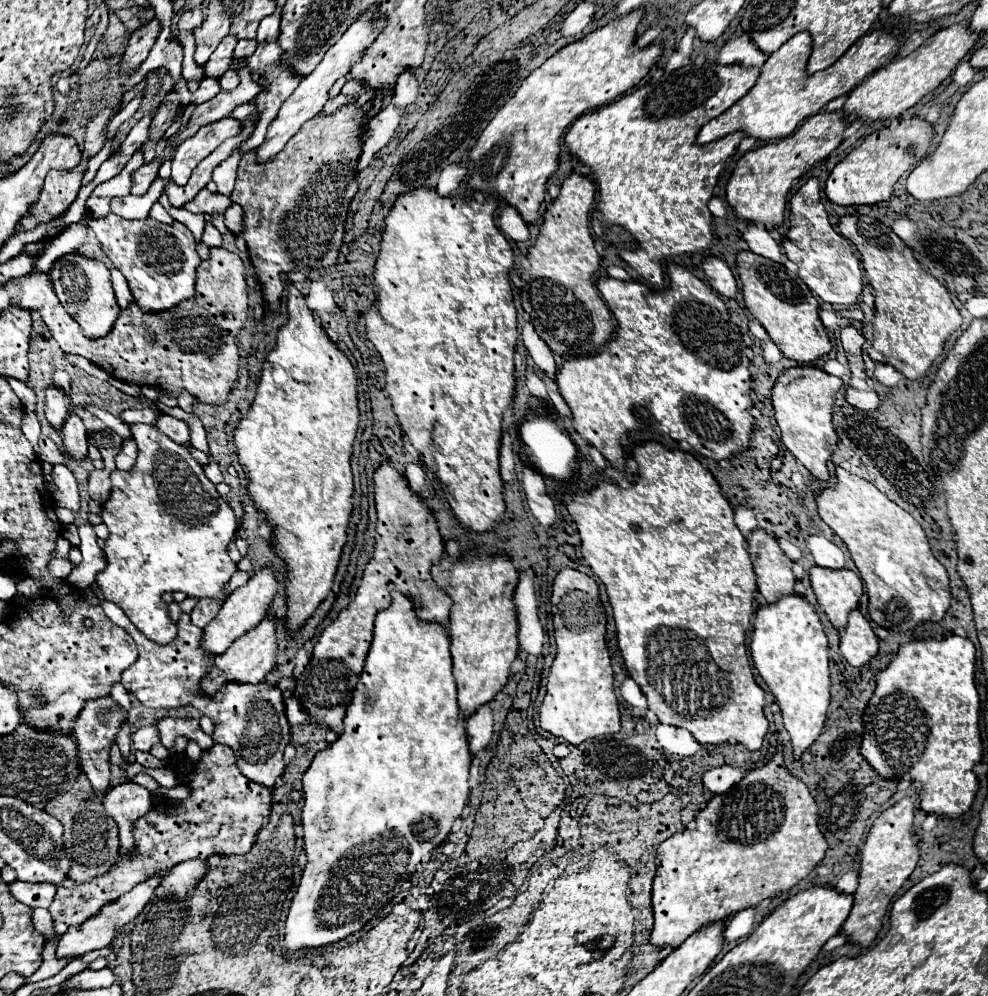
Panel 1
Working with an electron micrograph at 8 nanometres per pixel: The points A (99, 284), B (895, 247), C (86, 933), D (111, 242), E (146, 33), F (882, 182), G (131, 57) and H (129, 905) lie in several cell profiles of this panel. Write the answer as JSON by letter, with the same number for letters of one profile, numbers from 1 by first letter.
{"A":1,"B":2,"C":3,"D":4,"E":5,"F":6,"G":5,"H":3}

